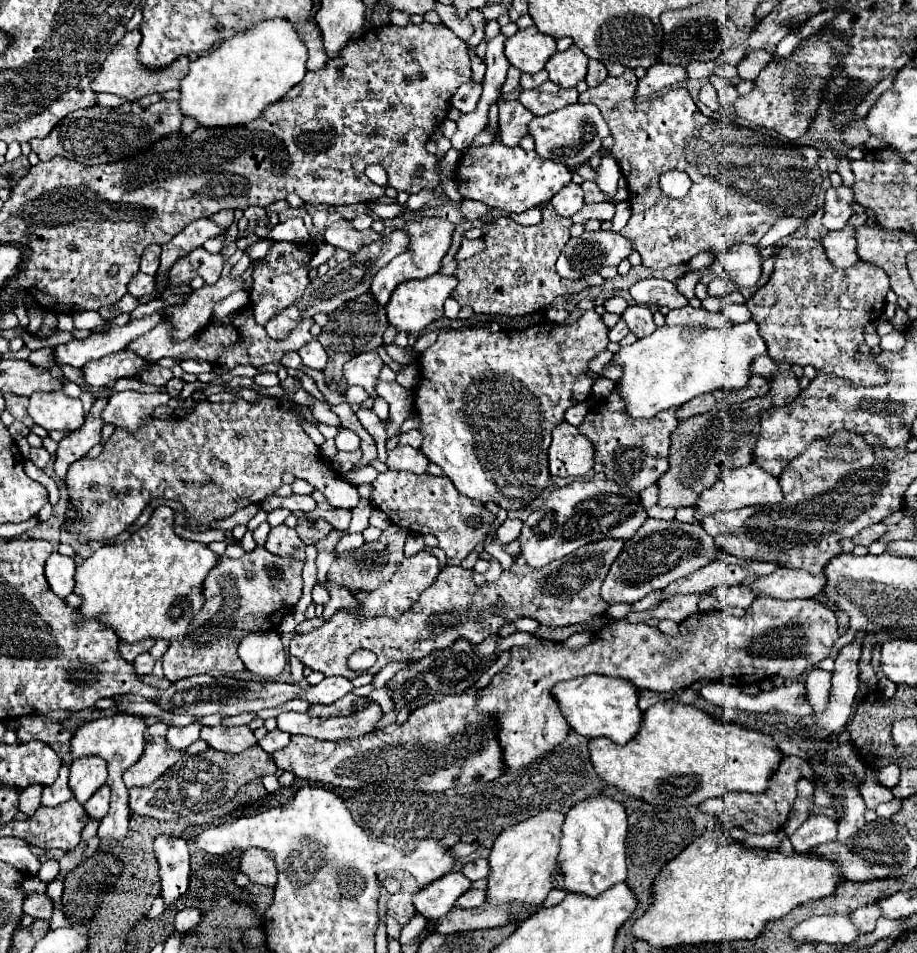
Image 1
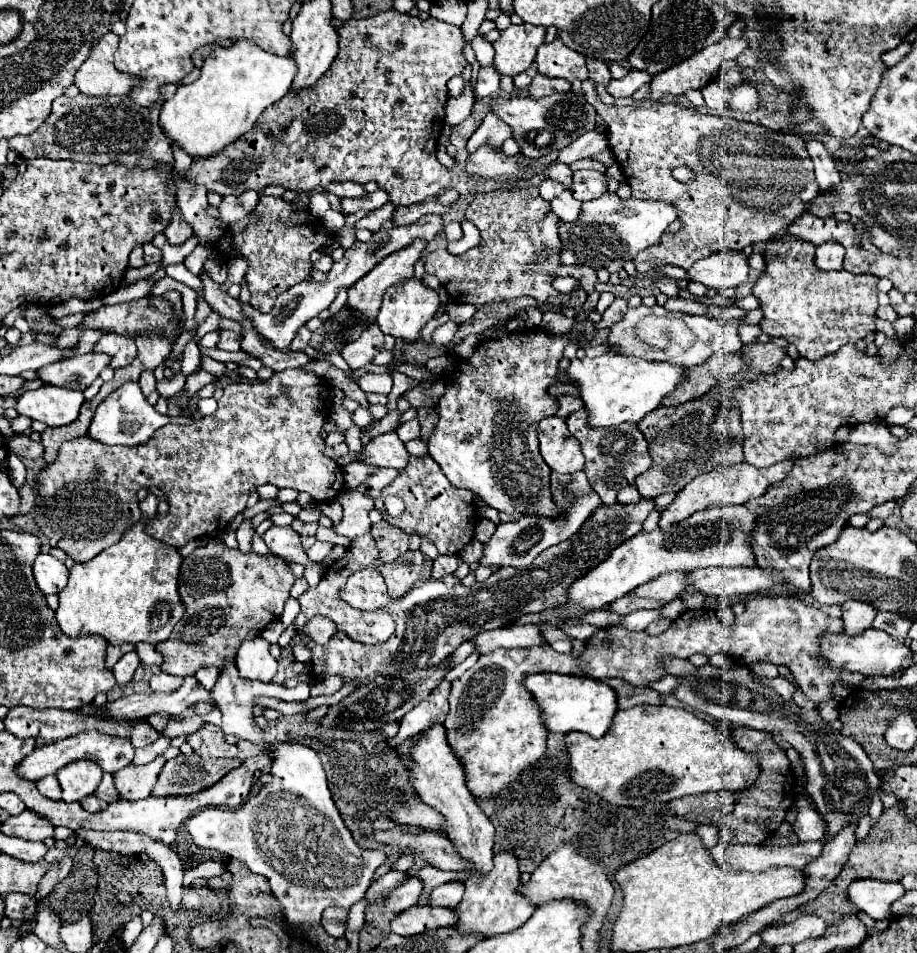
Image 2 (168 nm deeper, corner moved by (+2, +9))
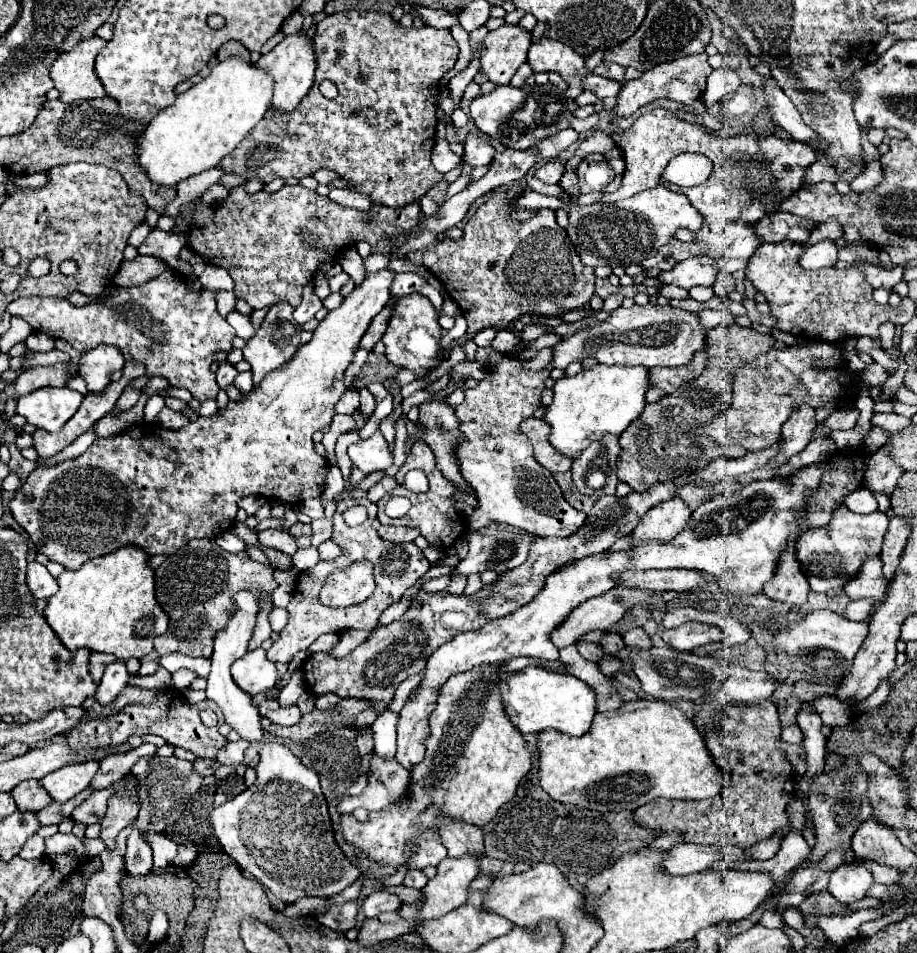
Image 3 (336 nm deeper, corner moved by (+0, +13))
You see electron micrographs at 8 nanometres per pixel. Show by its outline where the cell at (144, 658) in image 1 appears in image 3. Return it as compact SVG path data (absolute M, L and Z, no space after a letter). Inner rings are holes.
M116 660L110 666L106 666L106 672L102 676L102 682L100 682L94 698L106 706L106 704L114 702L114 698L128 686L128 682L130 682L130 674L126 670L126 662Z

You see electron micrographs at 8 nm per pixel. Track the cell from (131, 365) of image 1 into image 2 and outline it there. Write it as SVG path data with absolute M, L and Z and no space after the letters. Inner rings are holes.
M90 352L84 356L74 356L56 364L48 364L48 368L40 368L36 376L50 386L84 390L94 378L98 378L98 374L102 372L102 368L108 366L108 362L110 356Z

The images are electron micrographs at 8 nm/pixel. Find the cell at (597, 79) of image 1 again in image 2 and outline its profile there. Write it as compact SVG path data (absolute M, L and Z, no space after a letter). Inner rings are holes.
M588 60L588 72L590 72L590 80L592 82L600 84L600 82L612 80L608 66L604 62L600 62L600 60Z

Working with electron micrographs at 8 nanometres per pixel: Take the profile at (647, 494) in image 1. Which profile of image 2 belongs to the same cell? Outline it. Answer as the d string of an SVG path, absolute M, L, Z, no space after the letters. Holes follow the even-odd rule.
M628 486L628 488L622 488L618 492L618 502L620 504L636 504L640 500L640 494L636 492L634 486Z

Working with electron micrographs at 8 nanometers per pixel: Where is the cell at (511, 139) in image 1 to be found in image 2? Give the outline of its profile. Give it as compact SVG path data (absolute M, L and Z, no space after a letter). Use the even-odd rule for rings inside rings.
M486 114L486 118L482 120L482 124L478 126L478 130L468 140L468 146L466 146L468 154L476 152L476 148L480 148L484 144L488 144L490 148L492 146L500 148L502 142L506 138L510 138L510 136L512 136L512 130L504 122L500 122L500 118L496 118L494 114Z

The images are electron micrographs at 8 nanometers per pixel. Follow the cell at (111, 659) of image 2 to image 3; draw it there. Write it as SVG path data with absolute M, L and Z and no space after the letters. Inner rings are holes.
M92 652L92 658L90 658L90 666L92 666L92 676L96 678L102 678L104 674L104 668L108 664L112 664L116 660L114 654L104 654L104 652Z

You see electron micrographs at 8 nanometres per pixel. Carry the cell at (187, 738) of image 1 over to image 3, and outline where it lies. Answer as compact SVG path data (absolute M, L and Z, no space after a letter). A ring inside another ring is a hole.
M142 744L130 752L118 754L118 756L110 756L108 760L100 762L100 770L94 776L90 788L108 788L112 786L116 780L120 780L122 776L132 772L134 762L138 762L144 756L152 756L156 754L156 746L154 744Z

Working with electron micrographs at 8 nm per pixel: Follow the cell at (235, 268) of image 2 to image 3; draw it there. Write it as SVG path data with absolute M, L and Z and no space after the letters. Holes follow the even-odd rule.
M172 268L142 286L120 288L98 304L78 308L62 298L28 296L10 302L6 312L26 320L34 330L50 338L68 342L80 352L96 348L102 342L120 346L126 352L126 360L136 358L146 364L148 376L162 374L170 386L188 388L200 402L216 398L220 388L216 376L210 372L210 364L216 350L232 350L234 338L230 324L216 312L216 296L210 296L208 290L196 294L186 290L186 280Z

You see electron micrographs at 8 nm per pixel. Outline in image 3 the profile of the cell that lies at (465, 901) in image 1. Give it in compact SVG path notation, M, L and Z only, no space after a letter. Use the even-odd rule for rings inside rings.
M382 886L384 890L390 890L390 892L394 892L396 896L400 896L400 900L404 900L406 904L416 904L418 900L422 900L424 898L424 894L420 892L420 890L416 890L416 888L406 888L406 886Z

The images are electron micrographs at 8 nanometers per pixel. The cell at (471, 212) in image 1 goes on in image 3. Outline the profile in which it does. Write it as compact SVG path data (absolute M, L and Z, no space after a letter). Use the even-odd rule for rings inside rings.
M300 184L284 186L282 190L268 194L264 190L256 194L246 194L244 188L232 188L230 196L218 204L202 206L198 212L186 220L176 224L174 230L186 232L190 238L190 248L206 258L210 264L228 270L236 288L236 298L244 298L252 308L266 308L276 304L278 300L290 302L294 308L300 304L302 286L314 276L320 262L334 258L344 246L350 242L366 240L376 246L380 240L396 236L398 232L406 232L420 220L420 204L410 202L402 208L382 208L370 222L366 220L370 212L360 212L352 208L342 208L332 202L328 196L318 196L314 190L308 190Z

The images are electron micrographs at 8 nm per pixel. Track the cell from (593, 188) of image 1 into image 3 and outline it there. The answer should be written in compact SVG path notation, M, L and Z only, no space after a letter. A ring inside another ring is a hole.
M582 160L576 166L576 174L578 174L578 182L580 182L580 194L600 192L614 180L614 170L606 160L602 160L602 162Z

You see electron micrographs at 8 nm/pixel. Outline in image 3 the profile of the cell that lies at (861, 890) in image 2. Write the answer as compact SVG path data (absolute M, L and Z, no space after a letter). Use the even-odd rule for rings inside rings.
M855 858L854 862L842 864L831 874L828 892L842 904L854 904L867 897L868 889L874 884L872 874Z

